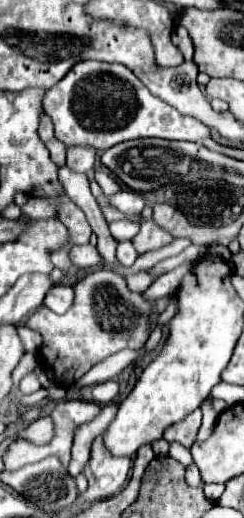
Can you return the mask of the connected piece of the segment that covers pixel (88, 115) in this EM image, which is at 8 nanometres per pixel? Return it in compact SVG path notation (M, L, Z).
M79 62L61 84L47 90L43 110L55 124L55 138L67 148L73 144L91 146L99 152L133 138L165 138L203 142L211 132L193 116L177 112L149 92L149 88L123 64Z

